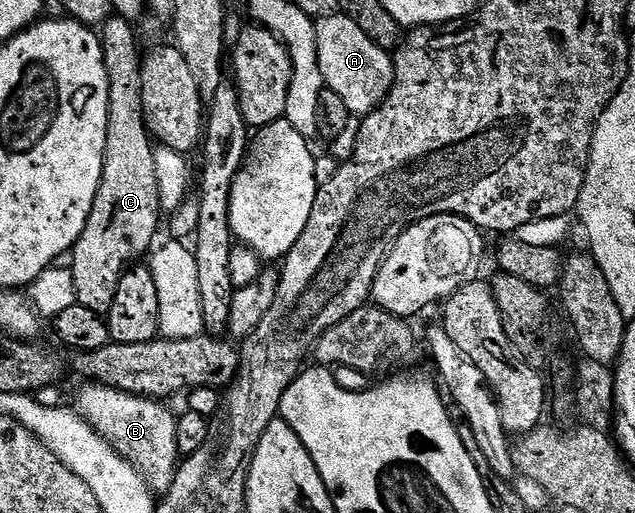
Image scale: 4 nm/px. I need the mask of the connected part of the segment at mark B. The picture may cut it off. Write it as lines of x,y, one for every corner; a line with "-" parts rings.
87,384
79,394
77,413
107,441
112,448
126,458
155,492
166,492
173,484
175,471
179,469
181,455
177,448
176,415
166,410
162,401
138,394
126,394
112,386

